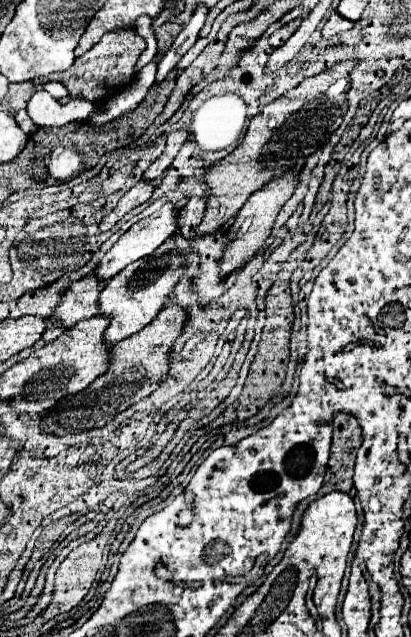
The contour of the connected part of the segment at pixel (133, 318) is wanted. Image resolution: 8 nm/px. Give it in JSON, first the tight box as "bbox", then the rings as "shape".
{"bbox":[97,239,183,345],"shape":[[[167,239],[161,247],[157,247],[153,251],[153,255],[131,263],[129,267],[125,267],[121,273],[117,273],[115,277],[111,277],[105,283],[105,287],[99,293],[99,301],[97,301],[99,315],[111,317],[109,327],[103,333],[105,345],[115,345],[115,343],[131,337],[133,333],[141,331],[163,309],[165,297],[171,293],[171,289],[175,287],[175,283],[179,281],[179,277],[183,273],[181,271],[183,259],[179,259],[175,253],[171,253],[171,249],[173,249],[173,239]]]}

